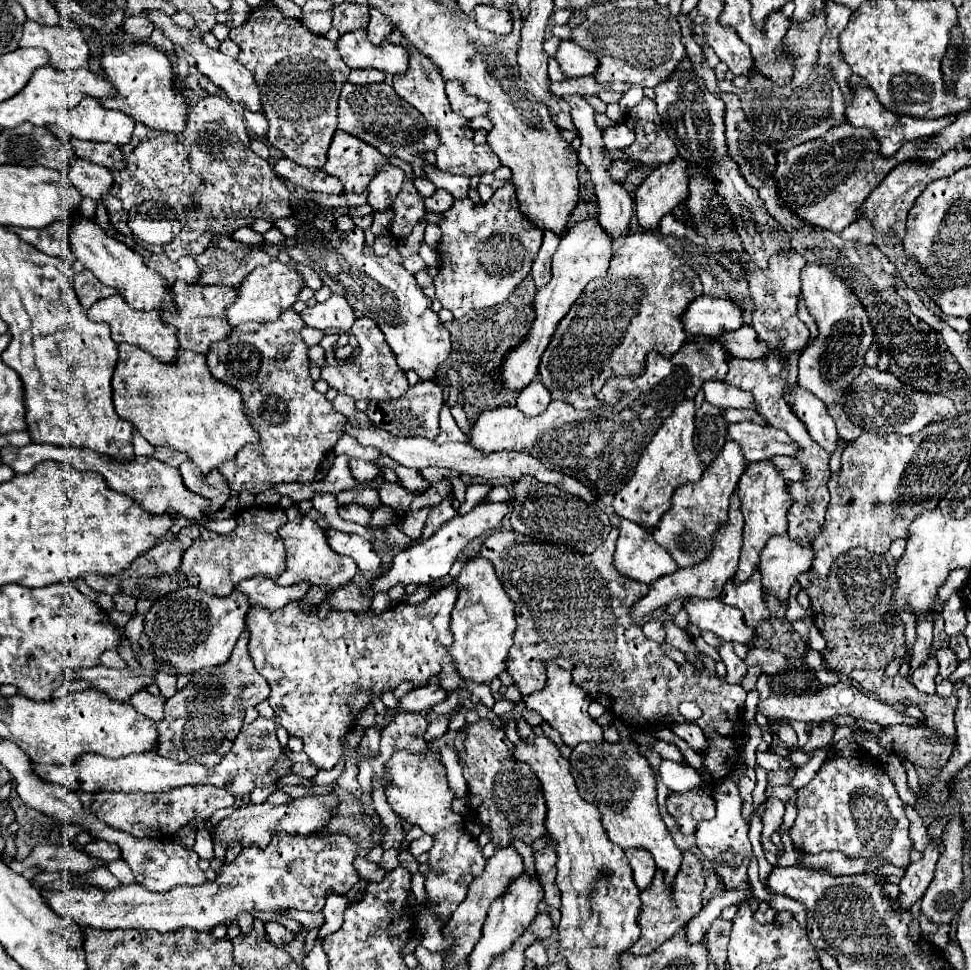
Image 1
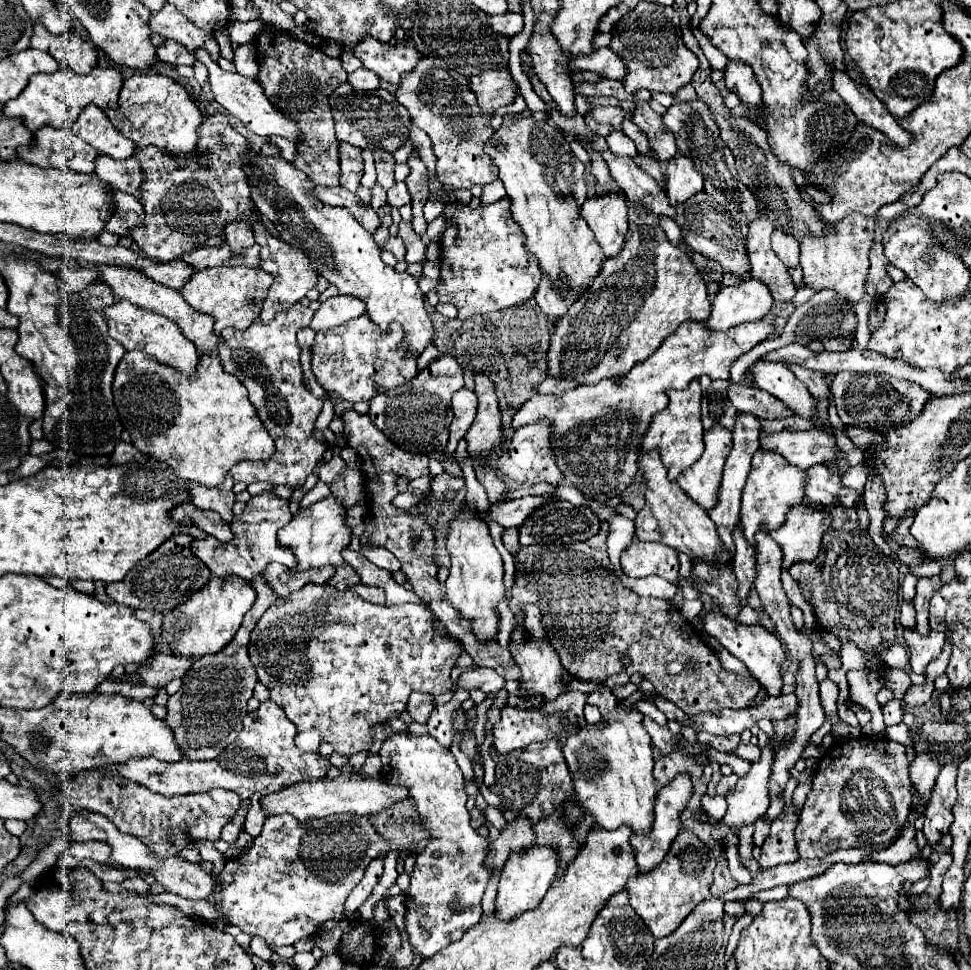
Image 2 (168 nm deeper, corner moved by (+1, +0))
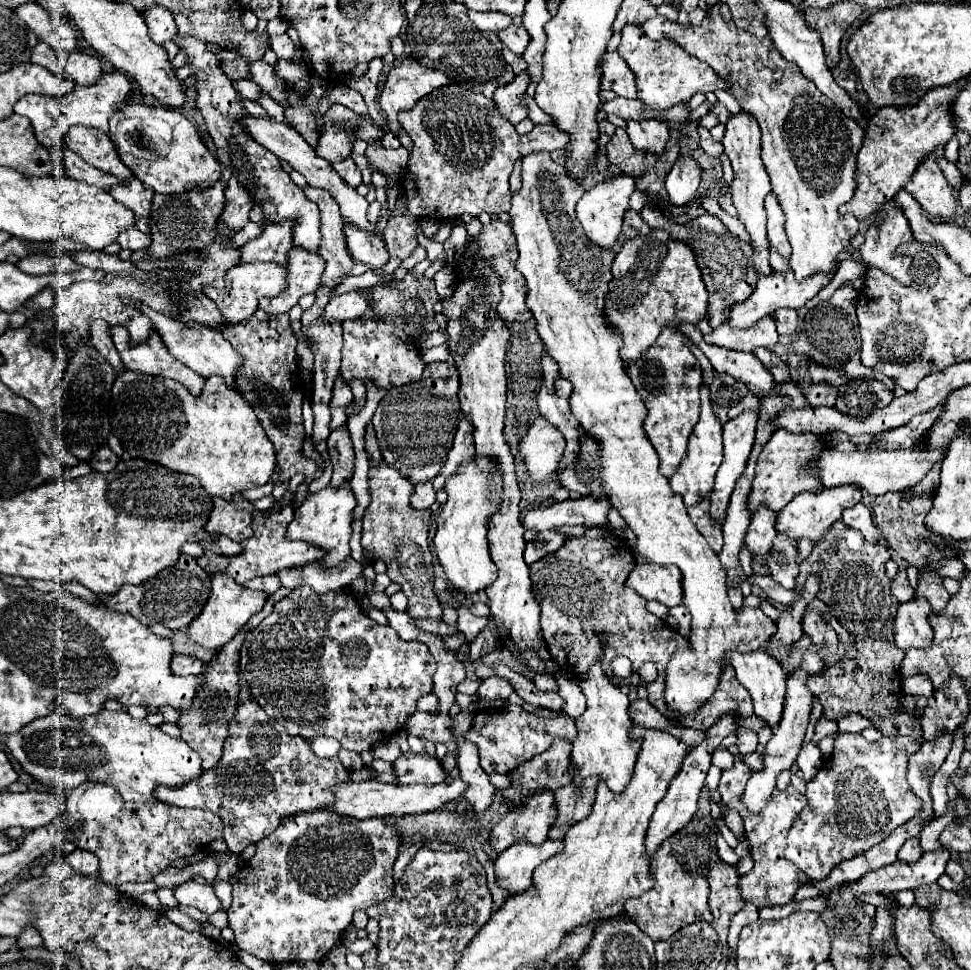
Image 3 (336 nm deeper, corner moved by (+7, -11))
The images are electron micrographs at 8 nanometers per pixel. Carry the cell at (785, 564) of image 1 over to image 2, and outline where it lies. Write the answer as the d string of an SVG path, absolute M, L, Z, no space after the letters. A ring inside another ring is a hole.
M799 503L799 507L791 507L783 527L769 531L769 535L783 549L783 569L799 561L811 561L819 553L821 537L831 525L831 513L827 507L819 507L815 503Z

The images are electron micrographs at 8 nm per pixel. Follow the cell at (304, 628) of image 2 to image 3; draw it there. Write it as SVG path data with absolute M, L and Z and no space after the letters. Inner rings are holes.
M301 586L297 590L293 590L287 598L279 600L273 606L273 612L255 628L247 634L243 646L241 646L241 678L249 684L253 698L259 702L259 706L275 720L279 722L289 734L293 736L301 736L305 740L317 738L317 736L331 736L335 740L339 740L341 748L345 750L353 750L353 752L363 752L363 750L371 750L375 742L381 742L389 736L393 736L395 730L403 728L407 718L415 712L415 702L419 696L433 692L433 674L435 674L435 662L433 656L429 654L427 646L421 642L405 642L399 638L399 634L389 626L389 624L377 624L371 618L367 618L359 608L355 598L351 598L349 594L341 594L341 592L327 592L327 594L315 594L313 588L309 586Z

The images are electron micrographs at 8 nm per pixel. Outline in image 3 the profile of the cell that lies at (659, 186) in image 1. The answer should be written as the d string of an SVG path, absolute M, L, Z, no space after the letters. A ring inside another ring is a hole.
M683 156L673 164L669 174L665 176L665 190L673 206L681 206L693 198L699 186L699 174L699 164L689 156Z

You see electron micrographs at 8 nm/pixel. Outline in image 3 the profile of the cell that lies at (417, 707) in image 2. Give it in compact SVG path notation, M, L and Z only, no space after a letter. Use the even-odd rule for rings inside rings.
M425 694L425 698L417 700L417 710L419 712L429 712L429 714L437 714L439 710L439 700L435 694Z

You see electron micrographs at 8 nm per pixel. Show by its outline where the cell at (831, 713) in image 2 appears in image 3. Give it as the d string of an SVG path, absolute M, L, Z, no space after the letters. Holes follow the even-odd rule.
M835 732L833 736L835 750L831 758L825 760L819 774L807 782L807 806L797 816L787 836L785 858L799 866L801 872L805 872L811 880L823 880L839 862L855 854L863 854L865 850L883 842L897 826L901 826L901 822L907 822L913 818L913 814L917 814L917 810L921 810L921 802L909 794L905 770L909 758L919 750L923 740L909 736L883 736L877 742L867 742L861 734L845 732Z

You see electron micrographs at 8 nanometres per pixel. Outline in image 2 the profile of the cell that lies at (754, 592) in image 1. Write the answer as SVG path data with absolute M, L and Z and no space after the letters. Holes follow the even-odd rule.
M739 523L733 531L733 543L735 543L735 561L733 561L733 571L739 583L737 595L743 603L747 603L747 595L749 589L753 587L755 581L755 547L751 547L747 543L747 539L743 539L743 531L739 531Z

